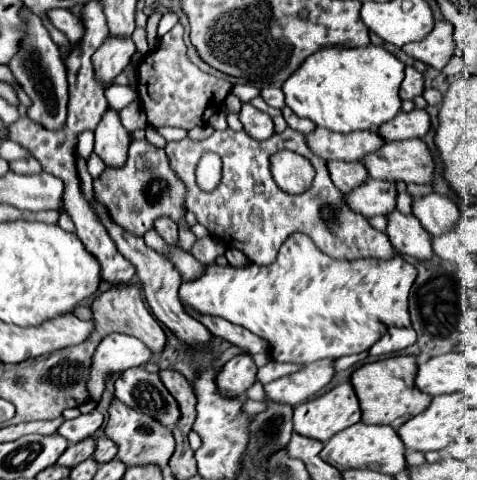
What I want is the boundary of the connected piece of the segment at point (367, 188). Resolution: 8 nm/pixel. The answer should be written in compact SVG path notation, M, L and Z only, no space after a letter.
M368 179L344 195L346 205L364 217L386 215L396 207L396 185L390 181Z

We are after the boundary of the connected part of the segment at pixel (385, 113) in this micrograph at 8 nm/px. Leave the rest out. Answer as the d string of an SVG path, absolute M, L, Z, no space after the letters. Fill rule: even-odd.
M366 45L360 49L320 49L310 55L282 85L286 105L298 115L314 121L316 127L336 129L378 129L400 113L398 89L404 79L404 63L384 47Z

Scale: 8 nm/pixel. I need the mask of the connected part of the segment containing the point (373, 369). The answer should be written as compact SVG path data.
M394 355L374 363L366 363L354 371L350 381L360 401L362 421L372 425L392 425L398 429L402 423L416 417L430 405L432 397L428 393L422 393L414 383L418 371L416 361L418 359L414 355Z

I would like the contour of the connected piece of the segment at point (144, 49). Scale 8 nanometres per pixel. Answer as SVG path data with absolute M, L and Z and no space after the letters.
M135 28L131 38L135 43L137 51L143 54L148 53L149 46L147 42L146 28Z

